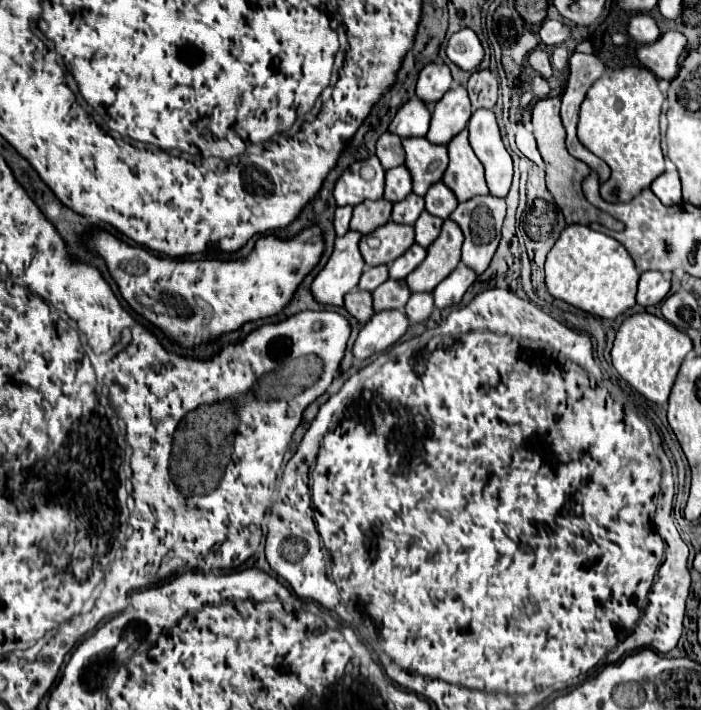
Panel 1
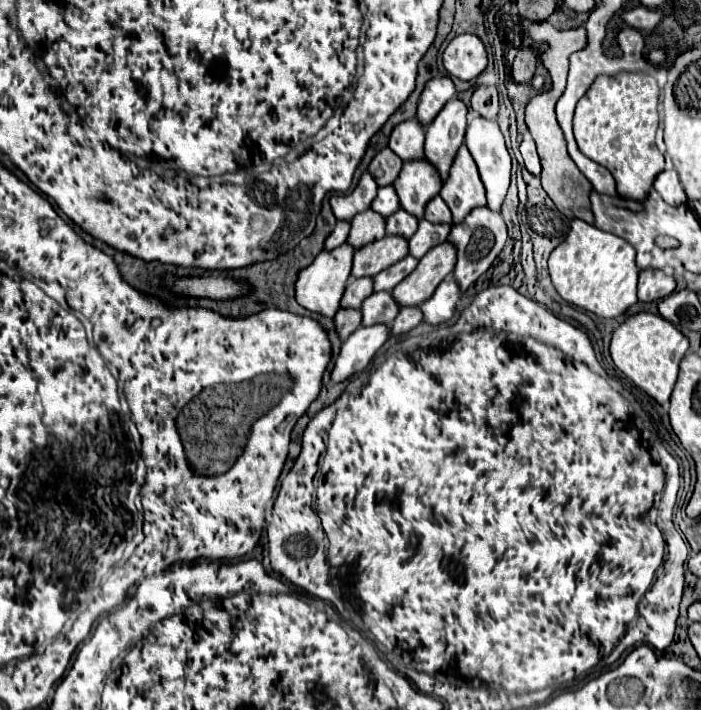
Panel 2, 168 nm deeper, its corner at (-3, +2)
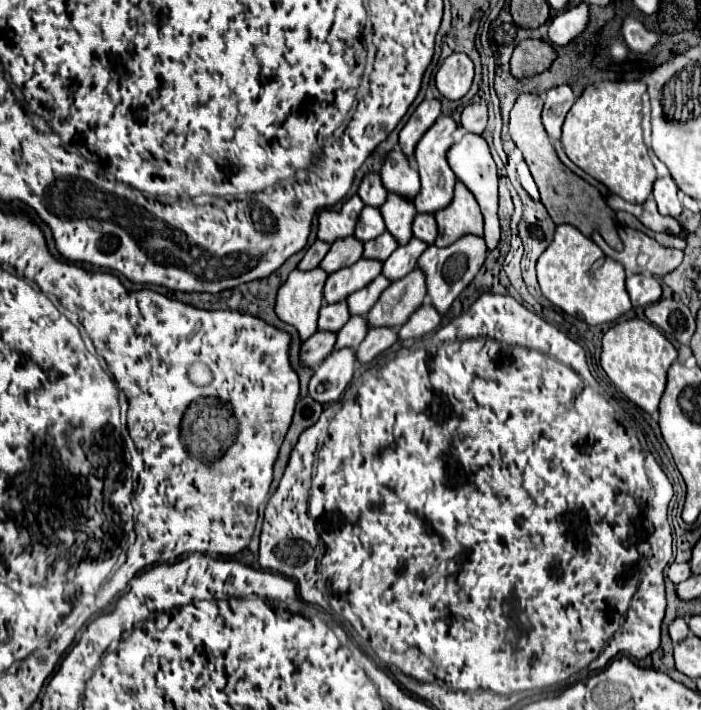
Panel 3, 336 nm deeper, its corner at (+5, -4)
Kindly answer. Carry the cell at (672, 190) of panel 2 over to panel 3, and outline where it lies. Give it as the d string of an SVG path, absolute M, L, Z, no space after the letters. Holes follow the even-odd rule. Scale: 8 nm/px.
M672 177L656 179L656 183L654 183L654 199L656 199L658 211L662 215L678 217L682 213L682 205L680 205L676 193L678 193L678 187L676 187Z

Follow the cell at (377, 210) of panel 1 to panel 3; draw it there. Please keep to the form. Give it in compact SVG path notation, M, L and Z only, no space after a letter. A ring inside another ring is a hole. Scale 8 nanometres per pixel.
M348 237L348 239L340 239L338 243L332 243L328 255L324 255L318 267L324 269L326 273L334 273L338 269L350 267L360 257L362 257L362 243L356 237Z

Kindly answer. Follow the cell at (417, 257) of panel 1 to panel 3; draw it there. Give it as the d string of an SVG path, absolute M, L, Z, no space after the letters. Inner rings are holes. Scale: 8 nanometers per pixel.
M376 277L370 285L366 285L364 289L352 293L348 299L346 299L346 305L348 305L348 311L350 315L366 315L372 305L378 301L380 293L390 285L390 281L386 277Z

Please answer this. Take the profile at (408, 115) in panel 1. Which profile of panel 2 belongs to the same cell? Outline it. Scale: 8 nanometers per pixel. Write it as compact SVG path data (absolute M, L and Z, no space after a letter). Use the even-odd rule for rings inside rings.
M408 119L394 127L388 147L402 161L420 159L424 157L424 137L426 137L426 127L418 119Z

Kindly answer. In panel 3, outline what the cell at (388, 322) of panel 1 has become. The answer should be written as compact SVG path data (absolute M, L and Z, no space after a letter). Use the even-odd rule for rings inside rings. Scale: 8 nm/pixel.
M352 349L332 351L324 359L324 363L314 371L308 383L310 397L318 403L336 401L350 383L354 375L354 365L356 365L356 355Z

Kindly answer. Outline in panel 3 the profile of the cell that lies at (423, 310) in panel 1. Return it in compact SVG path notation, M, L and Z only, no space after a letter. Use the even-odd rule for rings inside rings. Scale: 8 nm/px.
M376 327L370 329L360 347L356 349L358 363L370 363L376 355L380 355L384 349L388 349L396 341L396 329L390 327Z

